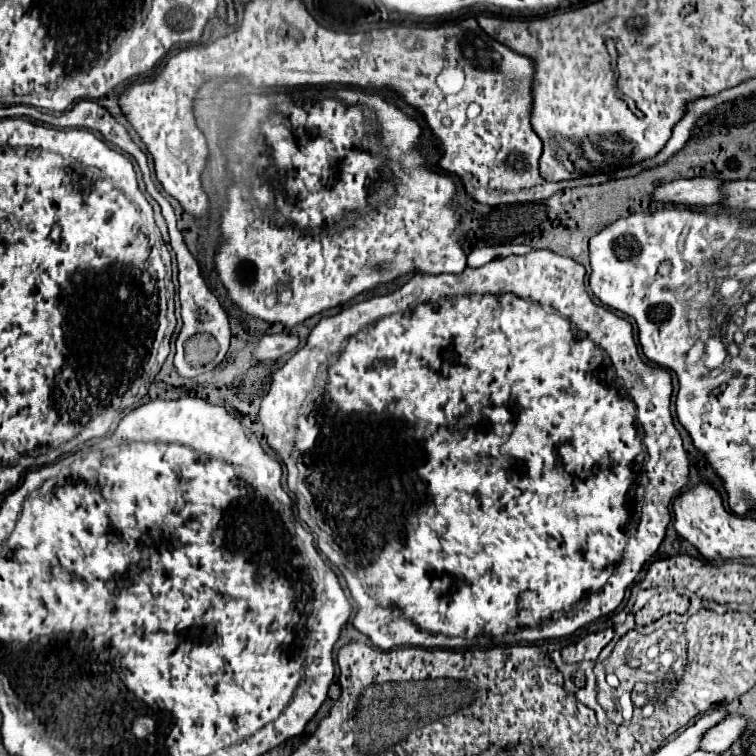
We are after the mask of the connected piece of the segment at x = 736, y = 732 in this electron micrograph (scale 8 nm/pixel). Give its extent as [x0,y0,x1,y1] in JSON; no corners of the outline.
[700,716,746,752]

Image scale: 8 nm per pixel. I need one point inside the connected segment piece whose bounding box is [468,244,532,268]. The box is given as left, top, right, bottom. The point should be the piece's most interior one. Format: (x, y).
(480, 256)

